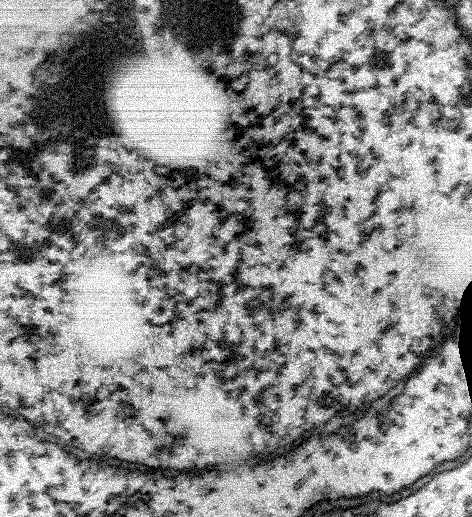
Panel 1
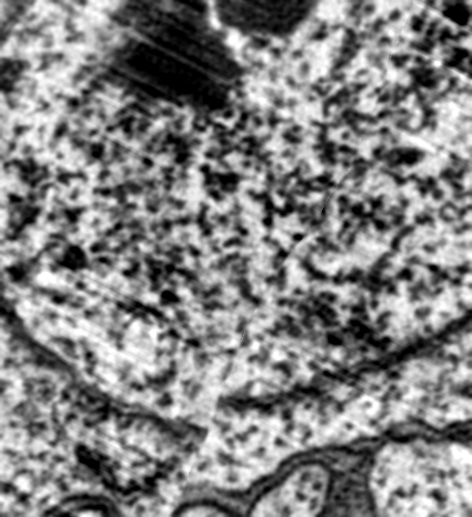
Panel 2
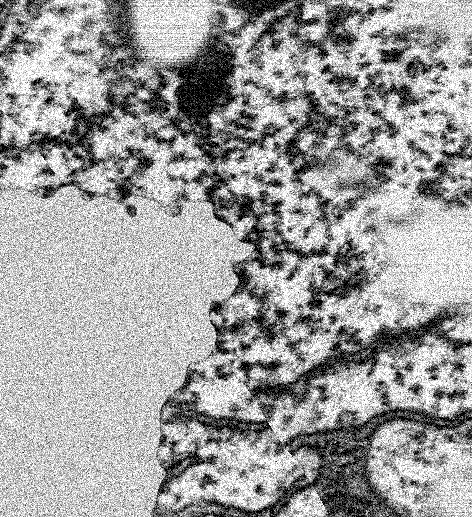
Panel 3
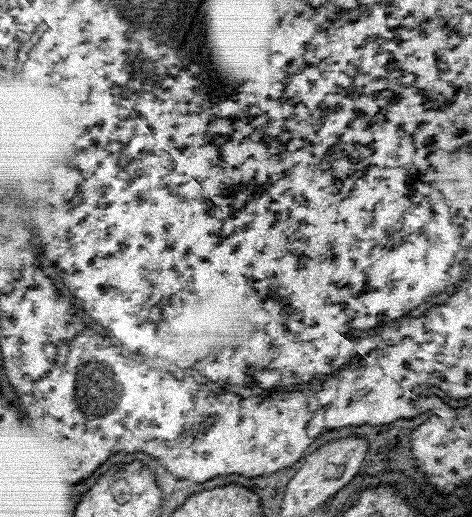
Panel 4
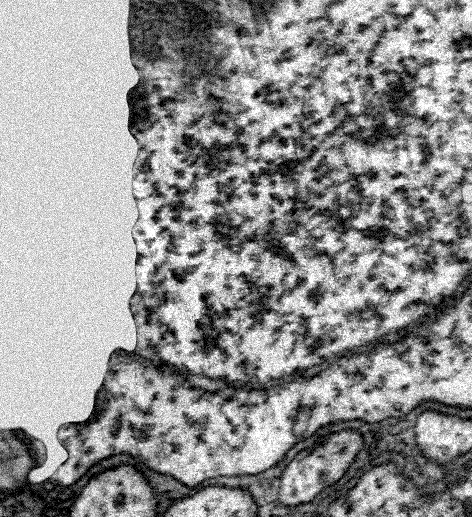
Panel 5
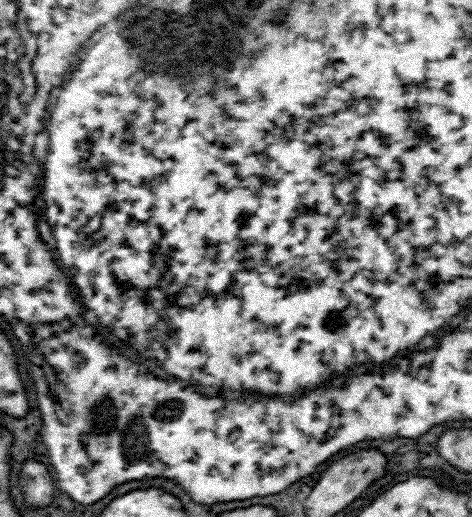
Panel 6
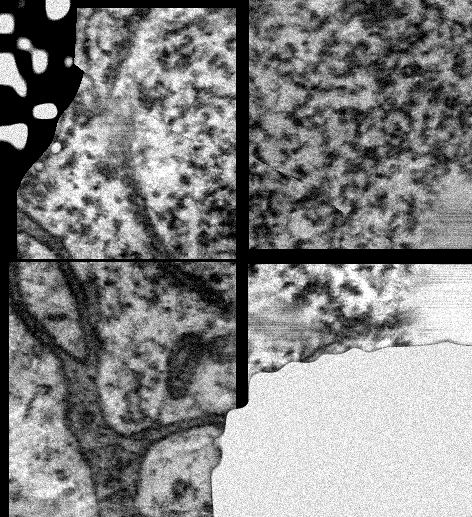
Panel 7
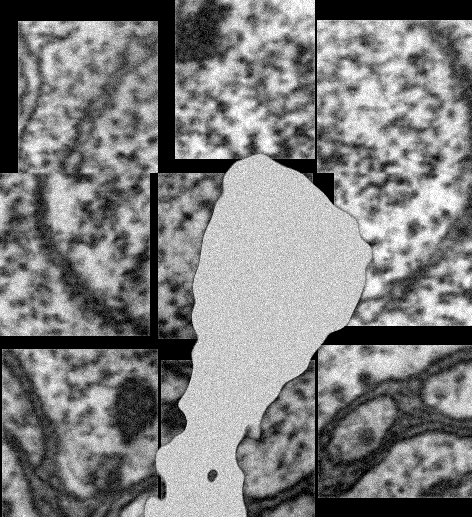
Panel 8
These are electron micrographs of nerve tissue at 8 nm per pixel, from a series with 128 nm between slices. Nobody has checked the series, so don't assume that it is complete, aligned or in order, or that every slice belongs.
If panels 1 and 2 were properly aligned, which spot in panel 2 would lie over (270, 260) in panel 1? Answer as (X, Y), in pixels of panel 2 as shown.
(333, 204)

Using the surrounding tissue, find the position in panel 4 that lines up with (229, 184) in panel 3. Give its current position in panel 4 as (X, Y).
(240, 172)

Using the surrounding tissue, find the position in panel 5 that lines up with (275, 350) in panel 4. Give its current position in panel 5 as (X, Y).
(257, 358)

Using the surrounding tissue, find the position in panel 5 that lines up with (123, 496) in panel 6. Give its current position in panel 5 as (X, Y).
(108, 471)

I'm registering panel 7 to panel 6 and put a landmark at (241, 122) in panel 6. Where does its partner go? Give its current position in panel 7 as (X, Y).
(288, 46)

